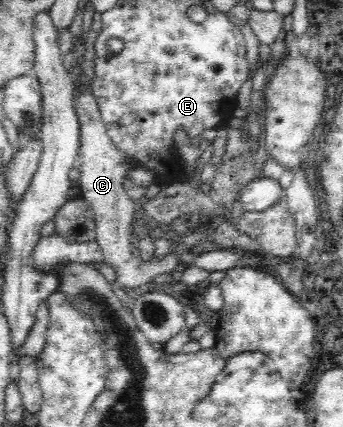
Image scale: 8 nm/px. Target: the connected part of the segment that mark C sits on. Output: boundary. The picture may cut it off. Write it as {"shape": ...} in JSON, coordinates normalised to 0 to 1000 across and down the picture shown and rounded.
{"shape":[[[242,178],[248,208],[242,220],[216,232],[216,251],[230,279],[233,340],[224,363],[224,396],[230,398],[227,433],[236,443],[233,464],[262,478],[274,492],[280,515],[280,562],[297,576],[303,614],[318,616],[341,635],[338,667],[405,672],[443,660],[458,646],[493,642],[513,621],[519,600],[484,595],[475,604],[449,604],[431,611],[385,595],[391,571],[382,567],[382,522],[402,478],[379,466],[362,443],[362,419],[394,396],[391,379],[327,330],[294,279],[297,269],[271,230],[268,213],[254,215],[251,183]]]}

